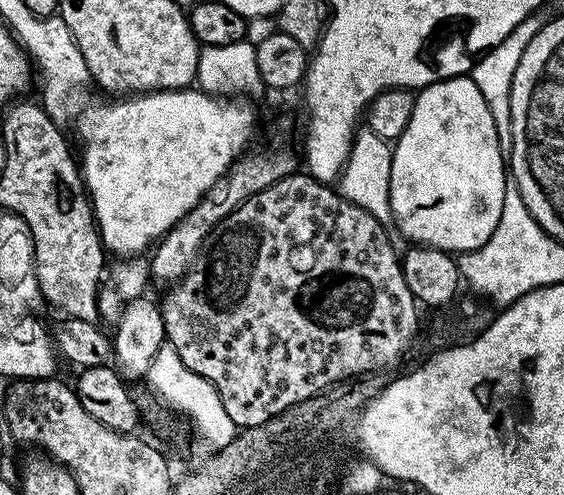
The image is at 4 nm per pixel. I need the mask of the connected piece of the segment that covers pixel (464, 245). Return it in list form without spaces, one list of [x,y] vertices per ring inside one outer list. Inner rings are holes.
[[[471,75],[452,76],[419,89],[410,126],[395,141],[390,170],[392,219],[401,234],[412,240],[408,242],[459,254],[481,248],[491,238],[498,218],[502,218],[506,156],[500,153],[500,147],[502,141],[498,130],[494,130],[494,114],[490,114],[490,106]]]

